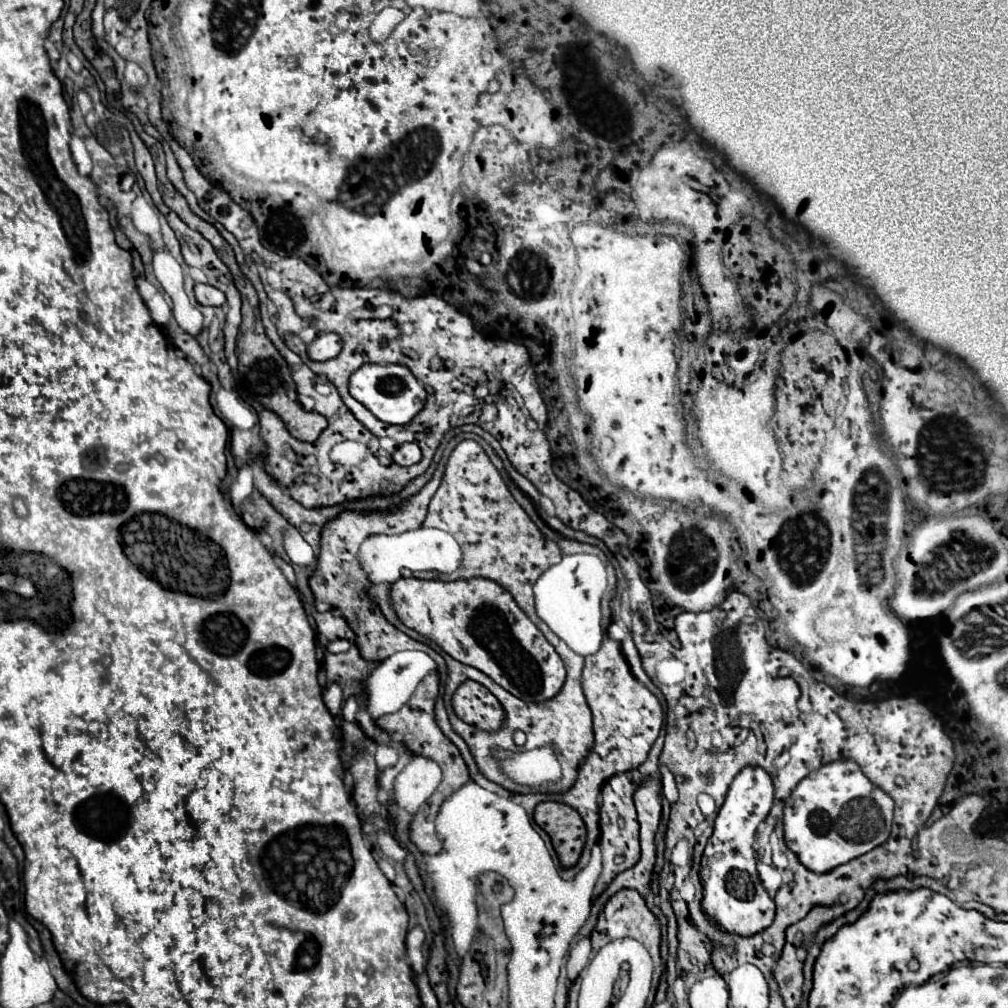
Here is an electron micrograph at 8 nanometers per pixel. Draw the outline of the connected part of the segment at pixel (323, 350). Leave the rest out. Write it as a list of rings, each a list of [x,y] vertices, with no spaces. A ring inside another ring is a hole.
[[[318,333],[318,337],[308,345],[308,357],[312,361],[334,359],[342,349],[342,339],[336,333]]]

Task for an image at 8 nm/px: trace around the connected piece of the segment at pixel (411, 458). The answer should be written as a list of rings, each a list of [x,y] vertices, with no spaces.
[[[402,443],[402,445],[394,451],[394,455],[392,455],[392,461],[398,463],[398,465],[404,465],[404,467],[414,465],[414,463],[418,463],[420,459],[422,459],[422,453],[420,453],[420,447],[418,447],[416,443]]]

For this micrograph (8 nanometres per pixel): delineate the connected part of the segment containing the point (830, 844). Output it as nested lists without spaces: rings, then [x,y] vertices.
[[[834,761],[804,777],[784,805],[784,841],[798,861],[814,871],[828,873],[890,837],[894,801],[874,787],[854,761]]]

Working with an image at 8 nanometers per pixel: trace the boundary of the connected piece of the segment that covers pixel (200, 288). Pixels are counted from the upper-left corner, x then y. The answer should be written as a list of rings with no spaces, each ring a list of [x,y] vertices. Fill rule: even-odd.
[[[196,285],[194,287],[194,293],[196,293],[196,301],[200,305],[206,305],[206,307],[222,307],[226,303],[226,297],[222,291],[218,291],[216,287],[212,285]]]

